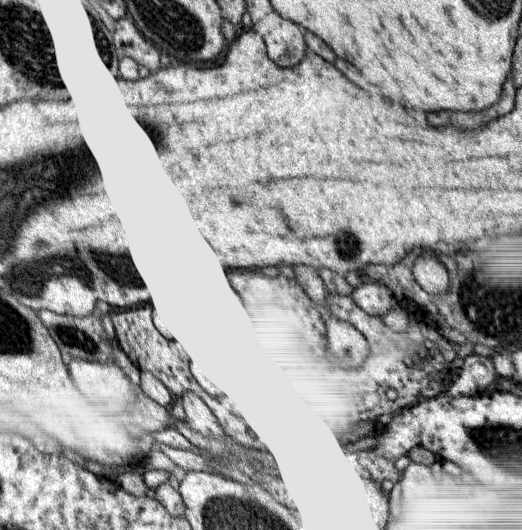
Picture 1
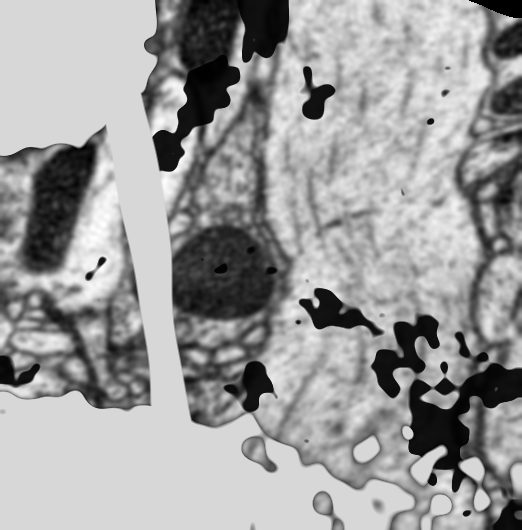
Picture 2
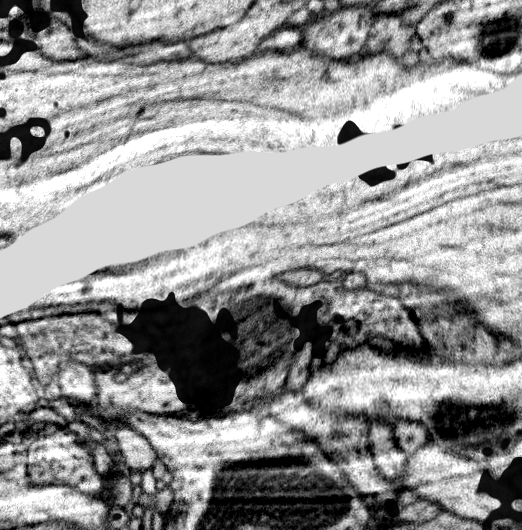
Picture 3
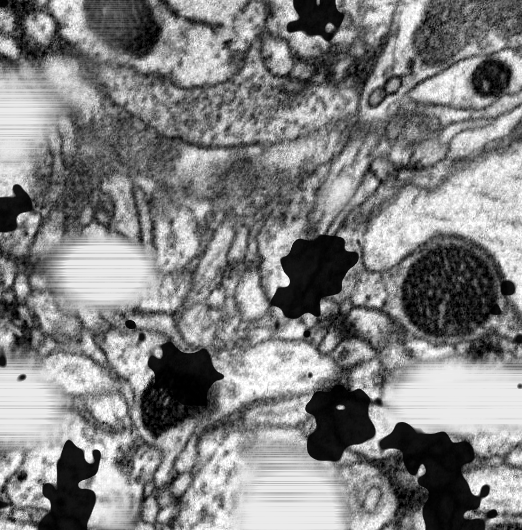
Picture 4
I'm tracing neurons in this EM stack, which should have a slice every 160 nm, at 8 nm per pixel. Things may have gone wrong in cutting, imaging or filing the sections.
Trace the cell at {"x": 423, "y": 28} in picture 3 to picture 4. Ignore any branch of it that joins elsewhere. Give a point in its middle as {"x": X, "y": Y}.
{"x": 474, "y": 83}

